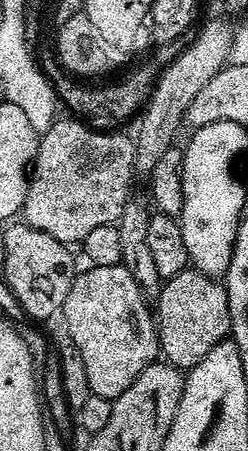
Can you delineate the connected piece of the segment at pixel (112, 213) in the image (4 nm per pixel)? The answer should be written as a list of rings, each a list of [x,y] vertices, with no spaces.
[[[58,118],[38,140],[21,213],[24,222],[31,227],[57,237],[62,243],[75,245],[81,243],[98,226],[119,221],[131,197],[131,181],[135,179],[135,142],[132,136],[127,137],[123,131],[96,131],[82,120],[66,118]]]

